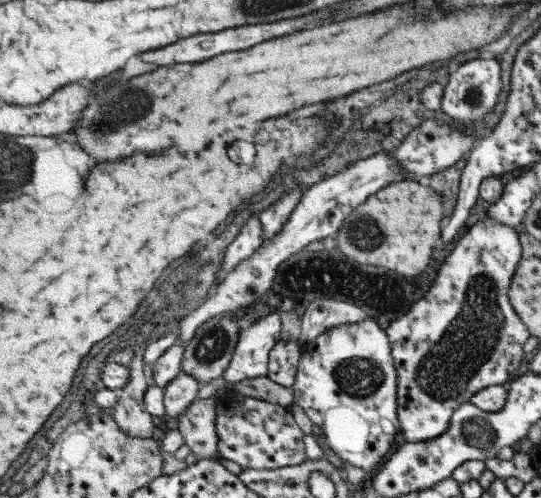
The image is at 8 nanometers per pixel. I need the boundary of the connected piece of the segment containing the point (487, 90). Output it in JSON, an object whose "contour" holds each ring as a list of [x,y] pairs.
{"contour":[[[471,60],[449,72],[447,84],[442,88],[440,110],[455,120],[455,124],[473,124],[485,118],[495,104],[501,90],[500,68],[497,60]]]}

